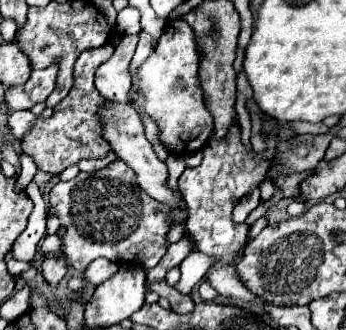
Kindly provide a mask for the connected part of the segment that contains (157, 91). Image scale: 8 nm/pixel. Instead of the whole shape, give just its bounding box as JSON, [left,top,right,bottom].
[130,19,214,155]

